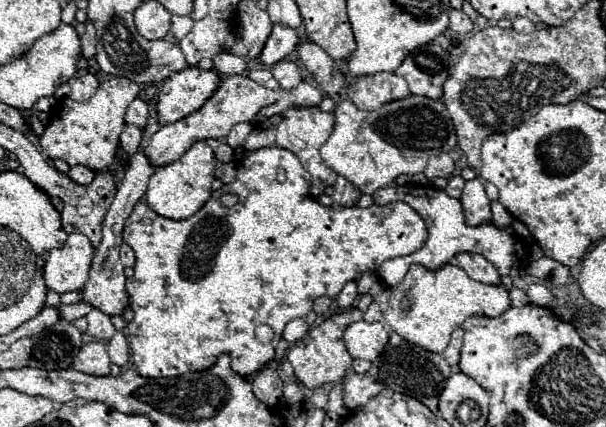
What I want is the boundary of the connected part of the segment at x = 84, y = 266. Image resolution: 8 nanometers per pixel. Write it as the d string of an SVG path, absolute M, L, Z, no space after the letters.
M70 233L68 241L60 249L52 249L44 263L46 289L56 293L80 291L88 279L92 261L92 245L82 233Z

